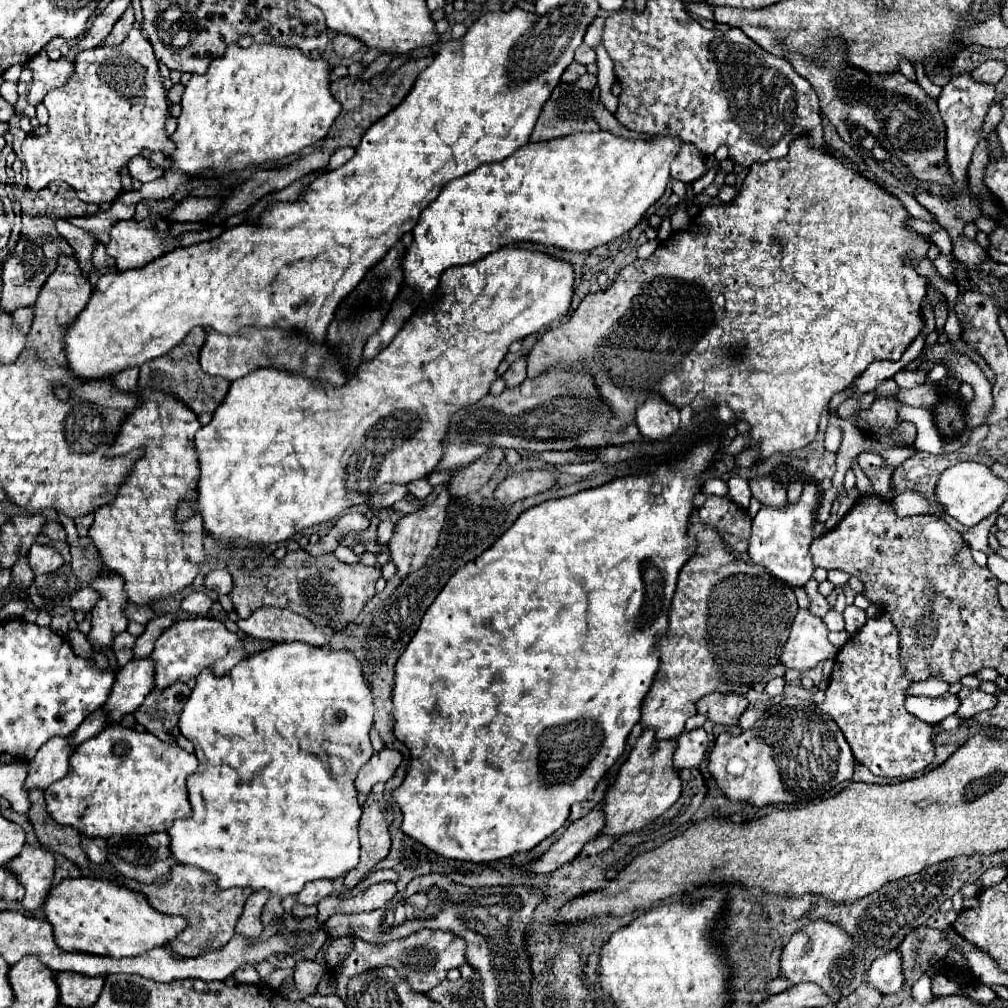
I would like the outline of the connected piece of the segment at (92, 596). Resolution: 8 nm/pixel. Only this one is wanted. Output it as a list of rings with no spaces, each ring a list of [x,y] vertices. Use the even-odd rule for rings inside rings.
[[[84,586],[84,588],[80,588],[78,592],[74,592],[74,594],[70,596],[70,608],[72,608],[72,610],[90,612],[92,606],[96,604],[96,600],[98,600],[96,590],[92,590],[90,586]]]

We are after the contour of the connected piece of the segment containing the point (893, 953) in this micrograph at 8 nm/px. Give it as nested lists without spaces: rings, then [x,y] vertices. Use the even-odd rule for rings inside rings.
[[[894,948],[884,956],[878,956],[868,970],[868,984],[880,990],[882,994],[894,994],[904,982],[900,950]]]

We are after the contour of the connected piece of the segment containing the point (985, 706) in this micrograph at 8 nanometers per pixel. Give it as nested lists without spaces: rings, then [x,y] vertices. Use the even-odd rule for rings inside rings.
[[[964,686],[958,692],[960,698],[960,708],[958,708],[958,716],[962,718],[972,718],[984,710],[990,710],[992,706],[996,706],[996,696],[994,694],[986,694],[980,688],[968,688]]]

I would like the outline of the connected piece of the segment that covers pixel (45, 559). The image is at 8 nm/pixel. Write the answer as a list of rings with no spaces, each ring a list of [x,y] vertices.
[[[34,542],[28,552],[28,562],[30,562],[30,568],[34,570],[34,574],[44,574],[44,572],[58,570],[64,564],[64,558],[62,558],[62,554],[58,554],[56,548]]]

